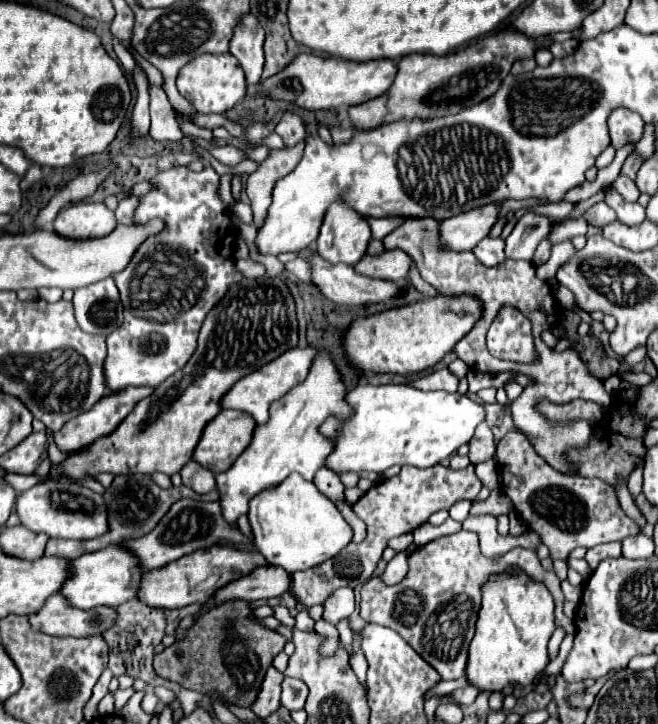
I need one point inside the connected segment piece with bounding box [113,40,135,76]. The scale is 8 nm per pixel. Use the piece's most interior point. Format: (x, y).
(125, 58)

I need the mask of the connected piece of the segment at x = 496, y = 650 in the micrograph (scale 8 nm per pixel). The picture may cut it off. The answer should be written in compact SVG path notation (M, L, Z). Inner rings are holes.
M513 568L513 572L515 572L513 576L507 572L501 576L493 576L493 580L489 580L489 584L485 584L483 588L483 604L481 604L481 612L477 620L477 632L469 646L469 658L467 658L467 670L465 670L469 684L475 686L479 692L499 692L507 686L525 688L533 684L537 676L543 674L545 666L549 664L547 642L555 630L553 596L545 588L545 584L535 582L533 578L529 578L525 572L517 568Z

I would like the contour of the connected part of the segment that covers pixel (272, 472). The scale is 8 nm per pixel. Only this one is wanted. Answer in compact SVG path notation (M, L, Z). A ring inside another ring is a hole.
M327 350L319 352L309 376L297 384L289 394L271 404L269 420L259 424L247 450L235 460L235 464L217 476L217 490L221 496L223 516L233 524L241 514L247 514L249 500L267 488L281 484L291 472L299 472L305 480L313 480L315 472L325 466L327 456L335 450L335 438L319 432L327 418L347 422L355 410L345 400L347 388L341 374Z

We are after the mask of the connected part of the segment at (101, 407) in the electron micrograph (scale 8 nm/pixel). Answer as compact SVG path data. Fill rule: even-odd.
M129 386L129 388L125 388L125 390L119 390L117 394L107 396L105 400L99 400L89 412L83 412L81 416L69 420L69 424L65 424L65 426L61 428L61 432L57 432L57 434L53 436L57 448L59 448L63 454L73 454L73 452L79 452L79 450L87 448L87 446L93 444L97 438L111 434L111 432L117 428L117 424L121 424L121 420L133 410L133 406L135 406L139 400L147 398L151 392L153 392L151 388L133 388L133 386Z

